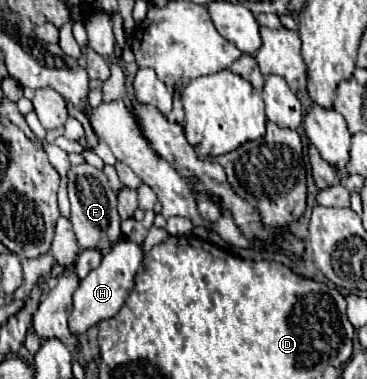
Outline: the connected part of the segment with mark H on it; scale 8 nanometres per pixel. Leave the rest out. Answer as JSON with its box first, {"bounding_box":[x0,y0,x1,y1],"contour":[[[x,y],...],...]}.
{"bounding_box":[68,240,142,336],"contour":[[[128,240],[118,242],[118,246],[112,248],[110,254],[106,254],[100,262],[98,268],[94,268],[84,280],[80,280],[80,286],[76,288],[74,296],[72,296],[72,314],[68,318],[68,330],[78,336],[84,334],[90,326],[96,326],[100,320],[114,316],[114,312],[118,312],[118,308],[122,308],[130,288],[134,286],[134,276],[136,272],[142,268],[142,244],[134,244]]]}

